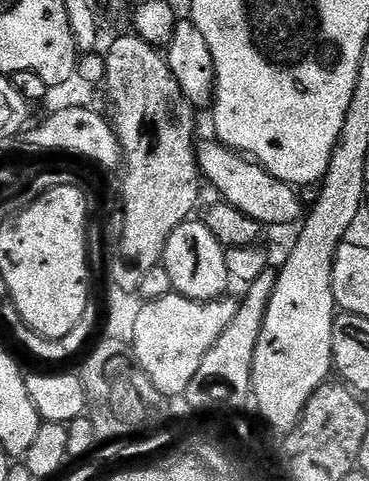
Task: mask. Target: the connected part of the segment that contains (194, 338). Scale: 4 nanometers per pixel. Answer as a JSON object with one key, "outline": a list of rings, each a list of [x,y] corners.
{"outline":[[[174,291],[163,295],[163,299],[146,301],[142,304],[139,319],[135,322],[135,339],[131,342],[131,350],[133,349],[134,353],[132,356],[138,367],[147,375],[147,379],[155,383],[155,387],[164,397],[176,399],[185,394],[191,379],[195,379],[195,371],[199,371],[199,363],[203,363],[203,355],[211,351],[215,339],[219,339],[219,335],[227,331],[227,323],[235,319],[238,302],[232,301],[231,297],[226,295],[215,301],[196,301]]]}

